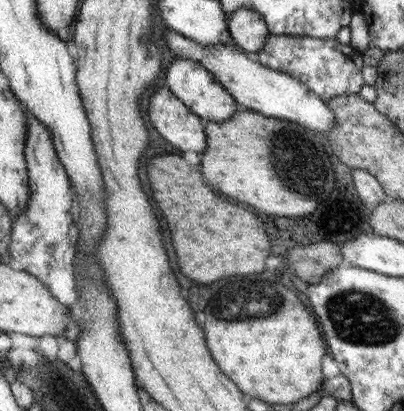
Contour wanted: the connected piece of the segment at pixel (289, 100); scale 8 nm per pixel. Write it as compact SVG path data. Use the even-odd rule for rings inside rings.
M167 28L167 31L163 33L162 41L175 57L193 59L201 63L238 100L242 109L256 111L261 115L279 117L279 119L291 119L323 135L333 129L335 116L326 100L315 95L306 84L301 83L294 76L259 63L253 56L239 50L233 44L206 46L171 28Z

